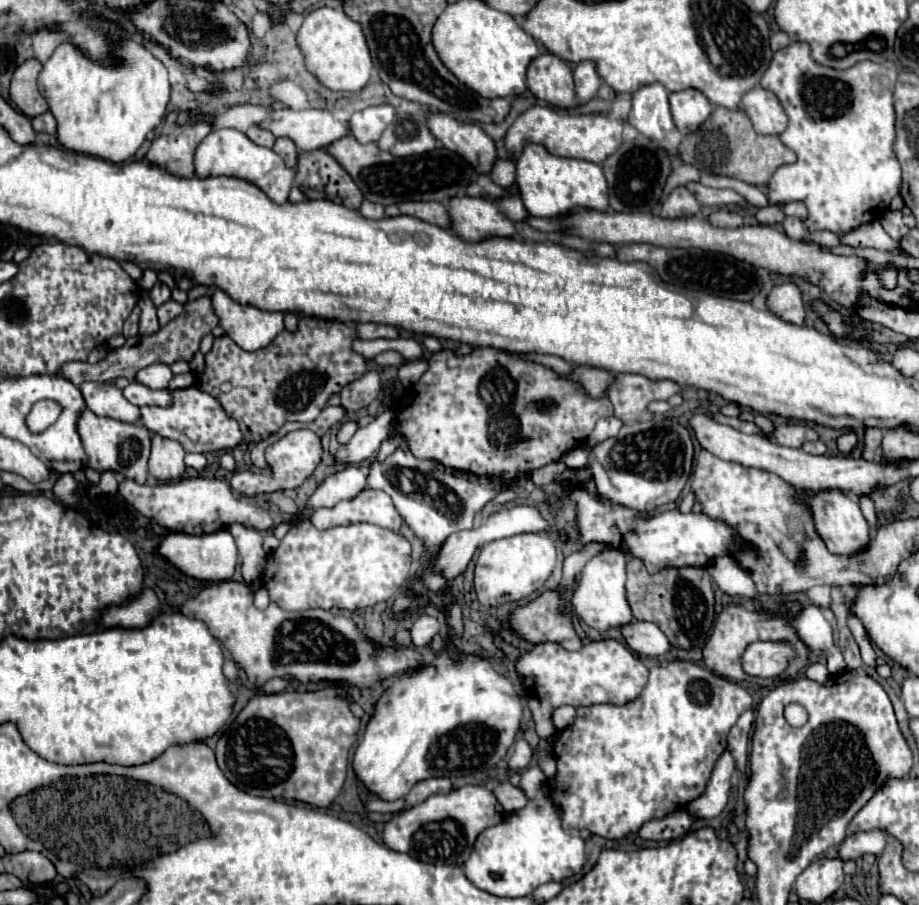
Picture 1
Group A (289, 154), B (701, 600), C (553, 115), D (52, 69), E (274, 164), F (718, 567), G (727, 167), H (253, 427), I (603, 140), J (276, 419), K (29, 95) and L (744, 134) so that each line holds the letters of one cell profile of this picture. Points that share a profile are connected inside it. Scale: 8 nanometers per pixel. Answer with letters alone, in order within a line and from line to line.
A
B
C I
D
E
F
G L
H J
K

